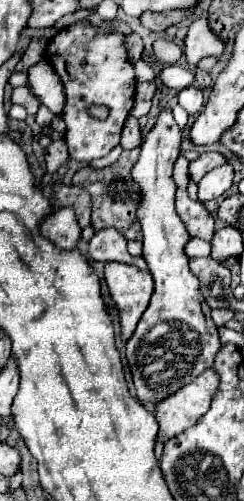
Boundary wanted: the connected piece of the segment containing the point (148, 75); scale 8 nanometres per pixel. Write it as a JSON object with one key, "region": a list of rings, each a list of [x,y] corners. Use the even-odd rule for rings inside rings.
{"region":[[[139,59],[134,63],[137,81],[153,81],[155,74],[152,68],[143,60]]]}

